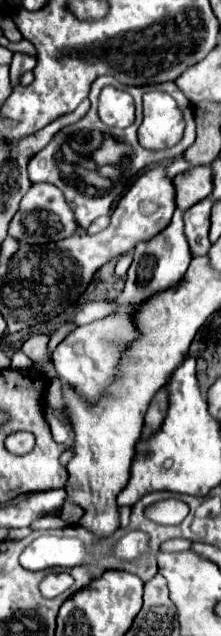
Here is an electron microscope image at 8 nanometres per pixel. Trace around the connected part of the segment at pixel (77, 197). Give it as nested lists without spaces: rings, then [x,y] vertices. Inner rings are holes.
[[[104,75],[104,77],[98,77],[98,79],[96,79],[96,81],[94,81],[94,83],[92,83],[92,91],[90,91],[90,103],[92,103],[92,107],[90,107],[90,111],[88,111],[88,113],[86,113],[86,117],[82,117],[82,119],[80,119],[80,121],[76,121],[76,123],[72,123],[72,125],[68,125],[68,127],[64,127],[64,129],[60,129],[60,131],[58,131],[58,133],[56,133],[56,135],[54,135],[54,137],[52,137],[52,141],[50,141],[50,143],[48,143],[48,145],[46,145],[46,147],[44,147],[44,149],[42,149],[42,151],[40,151],[40,153],[36,153],[36,155],[34,155],[34,157],[32,157],[32,159],[30,159],[30,163],[28,163],[28,177],[30,177],[30,181],[46,181],[46,183],[52,183],[52,185],[56,185],[56,187],[58,187],[58,189],[60,189],[60,191],[62,191],[62,193],[64,193],[64,197],[66,197],[66,203],[68,203],[68,205],[70,205],[70,209],[72,209],[72,213],[74,213],[74,219],[76,219],[76,223],[78,223],[78,225],[80,225],[80,227],[84,227],[84,229],[86,229],[86,227],[88,227],[88,225],[90,225],[90,223],[92,223],[92,221],[94,221],[94,219],[96,219],[96,217],[100,217],[100,215],[108,215],[108,213],[110,213],[110,209],[112,209],[112,205],[114,205],[114,203],[116,203],[116,201],[118,201],[118,199],[120,199],[120,197],[122,197],[122,195],[124,195],[124,191],[126,191],[126,189],[128,189],[128,187],[130,187],[130,183],[132,183],[132,181],[130,181],[130,179],[134,179],[134,177],[136,177],[136,175],[138,175],[138,173],[140,173],[140,171],[142,171],[142,169],[144,169],[144,167],[148,167],[148,165],[156,165],[156,163],[162,163],[162,161],[166,161],[166,159],[174,159],[174,157],[178,157],[178,155],[182,155],[182,153],[184,153],[184,151],[186,151],[186,149],[188,149],[188,147],[190,147],[190,145],[192,145],[192,143],[194,143],[194,139],[196,139],[196,125],[194,125],[194,115],[192,115],[192,103],[190,103],[190,101],[188,101],[188,99],[186,99],[186,97],[184,97],[184,95],[182,95],[182,91],[180,91],[180,89],[178,89],[178,87],[176,87],[176,85],[174,85],[174,83],[164,83],[164,85],[156,85],[156,87],[154,87],[154,85],[146,85],[146,87],[126,87],[126,91],[128,91],[128,93],[130,93],[130,95],[132,95],[132,97],[134,97],[134,103],[136,103],[136,121],[134,121],[134,123],[132,123],[132,125],[130,125],[130,127],[128,127],[128,129],[110,129],[110,127],[106,127],[106,125],[104,125],[104,123],[102,123],[102,121],[100,121],[100,119],[98,119],[98,111],[96,111],[96,109],[98,109],[98,95],[100,95],[100,91],[102,91],[102,87],[104,87],[104,85],[112,85],[112,83],[114,83],[114,79],[112,79],[112,77],[108,77],[108,75]],[[152,89],[160,89],[160,91],[166,91],[166,93],[170,93],[170,95],[172,95],[172,97],[174,97],[174,101],[176,101],[176,103],[178,103],[178,107],[180,107],[180,111],[182,111],[182,115],[184,115],[184,121],[186,121],[186,129],[184,129],[184,137],[182,137],[182,141],[180,141],[180,143],[176,143],[176,145],[174,145],[174,147],[172,147],[172,149],[164,149],[164,151],[146,151],[146,149],[144,149],[144,147],[140,147],[140,143],[138,143],[138,139],[136,139],[136,129],[138,129],[138,127],[140,127],[140,111],[142,111],[142,95],[144,95],[144,93],[146,93],[146,91],[152,91]],[[98,135],[102,135],[102,137],[104,137],[104,135],[110,135],[110,137],[112,137],[112,139],[114,139],[114,143],[116,143],[116,145],[118,145],[118,147],[120,147],[120,155],[116,155],[116,157],[114,157],[114,159],[112,159],[112,161],[110,161],[110,163],[104,163],[104,165],[98,165],[98,163],[96,163],[96,161],[94,161],[94,153],[96,153],[96,151],[98,151],[98,149],[100,149],[100,147],[102,147],[102,141],[98,141]]]

